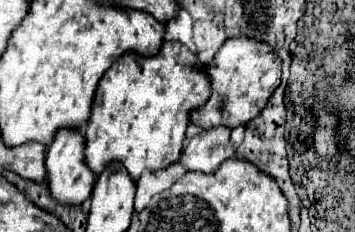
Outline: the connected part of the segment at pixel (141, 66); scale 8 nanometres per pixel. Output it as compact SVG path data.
M178 41L162 43L162 49L154 57L140 57L136 53L126 53L120 57L100 79L96 89L96 99L92 107L90 121L84 131L84 157L90 171L98 177L108 163L122 163L128 175L138 181L142 171L158 171L176 163L182 153L182 143L186 139L186 129L190 125L190 113L202 107L210 95L208 77L196 67L198 57L188 51L186 45Z

